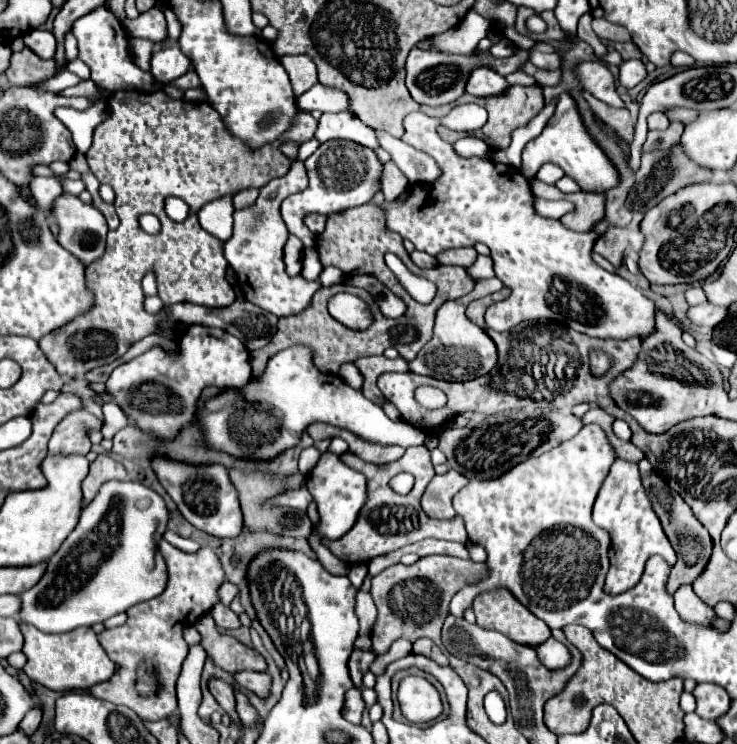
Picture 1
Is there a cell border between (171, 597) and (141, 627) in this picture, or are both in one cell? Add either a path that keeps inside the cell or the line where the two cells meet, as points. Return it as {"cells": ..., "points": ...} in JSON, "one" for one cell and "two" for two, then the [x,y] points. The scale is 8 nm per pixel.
{"cells":"one","points":[[168,625]]}

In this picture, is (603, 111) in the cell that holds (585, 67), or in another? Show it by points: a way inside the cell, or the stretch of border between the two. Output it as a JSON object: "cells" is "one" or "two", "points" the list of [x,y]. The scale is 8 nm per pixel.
{"cells":"two","points":[[585,91],[588,91],[593,97],[596,97],[598,100],[601,100],[602,102],[609,104],[610,106],[616,108],[623,108],[627,106]]}

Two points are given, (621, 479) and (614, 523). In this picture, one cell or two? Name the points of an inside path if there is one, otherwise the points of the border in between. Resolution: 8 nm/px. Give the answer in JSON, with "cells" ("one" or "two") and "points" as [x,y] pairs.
{"cells":"one","points":[[612,513]]}

